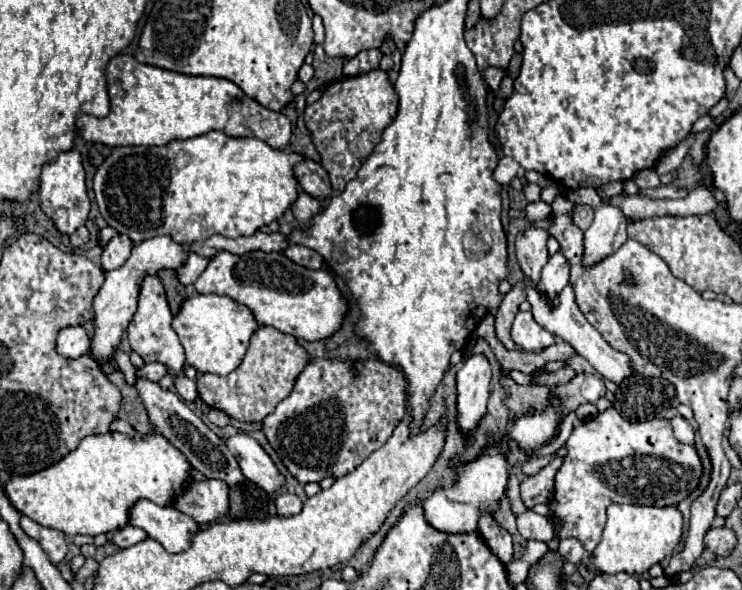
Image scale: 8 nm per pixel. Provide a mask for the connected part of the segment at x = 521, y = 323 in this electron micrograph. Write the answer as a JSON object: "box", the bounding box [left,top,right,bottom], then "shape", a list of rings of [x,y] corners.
{"box":[512,312,554,352],"shape":[[[518,312],[516,320],[512,324],[512,340],[516,346],[530,350],[530,352],[540,352],[546,346],[554,344],[554,334],[544,330],[532,316],[532,312]]]}

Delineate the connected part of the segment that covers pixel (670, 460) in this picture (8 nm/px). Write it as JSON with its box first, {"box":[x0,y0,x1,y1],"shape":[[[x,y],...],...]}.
{"box":[550,408,702,552],"shape":[[[614,408],[596,414],[592,420],[578,424],[572,430],[572,436],[566,442],[568,454],[556,474],[554,484],[554,498],[550,502],[552,508],[552,522],[562,522],[558,530],[560,538],[574,536],[578,538],[586,552],[592,552],[600,538],[606,524],[606,508],[612,502],[626,502],[626,504],[640,504],[640,506],[678,506],[688,494],[692,494],[702,478],[702,460],[694,444],[682,444],[676,440],[670,420],[654,418],[642,424],[630,424],[628,420],[620,418]]]}

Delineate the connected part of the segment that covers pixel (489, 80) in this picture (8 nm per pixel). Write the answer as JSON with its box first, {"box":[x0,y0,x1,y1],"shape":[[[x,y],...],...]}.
{"box":[484,68,506,92],"shape":[[[488,68],[488,70],[484,70],[484,80],[486,80],[486,84],[496,92],[496,90],[500,88],[500,80],[502,80],[502,76],[504,76],[504,74],[506,74],[504,70]]]}

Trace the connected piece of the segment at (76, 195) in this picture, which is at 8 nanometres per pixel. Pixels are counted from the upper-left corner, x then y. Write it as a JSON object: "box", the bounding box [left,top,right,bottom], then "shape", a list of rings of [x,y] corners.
{"box":[40,148,90,234],"shape":[[[72,148],[68,152],[58,154],[54,162],[44,164],[40,174],[40,198],[42,198],[42,210],[54,220],[56,228],[62,234],[72,234],[78,226],[82,226],[90,212],[90,198],[86,192],[86,172],[82,164],[82,154]]]}

